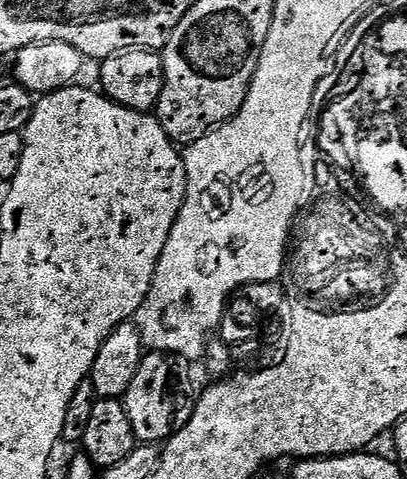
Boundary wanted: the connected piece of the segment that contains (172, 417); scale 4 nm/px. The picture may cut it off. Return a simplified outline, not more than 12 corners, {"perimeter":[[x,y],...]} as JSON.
{"perimeter":[[143,353],[124,399],[139,443],[190,423],[196,390],[177,354]]}

